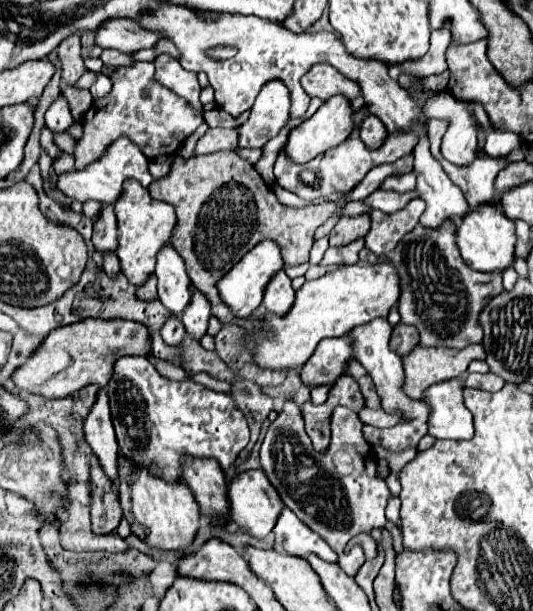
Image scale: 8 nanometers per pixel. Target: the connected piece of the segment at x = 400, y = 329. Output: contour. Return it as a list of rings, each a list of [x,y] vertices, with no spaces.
[[[398,322],[394,326],[394,330],[392,330],[392,336],[390,336],[390,348],[396,354],[404,356],[418,344],[418,340],[420,340],[420,334],[418,334],[418,330],[412,324]]]

